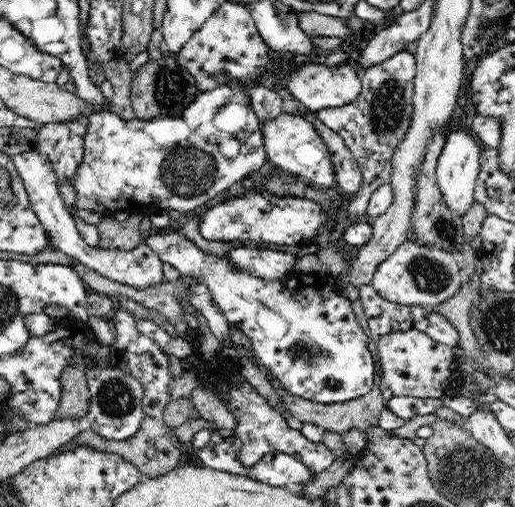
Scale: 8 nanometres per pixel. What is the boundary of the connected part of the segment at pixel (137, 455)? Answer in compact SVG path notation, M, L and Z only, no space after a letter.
M144 417L140 430L129 440L106 440L90 429L76 434L71 442L60 446L54 454L60 455L67 451L74 451L77 447L90 447L98 452L116 454L134 464L142 475L150 479L165 476L178 468L180 457L184 452L184 449L175 442L172 429L163 422L162 418L151 417Z

